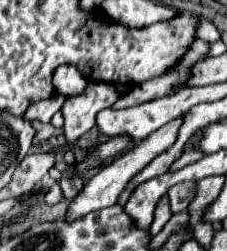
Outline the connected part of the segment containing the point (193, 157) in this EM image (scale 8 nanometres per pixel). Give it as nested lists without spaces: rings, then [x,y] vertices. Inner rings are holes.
[[[202,129],[198,130],[190,140],[185,144],[186,151],[182,156],[168,168],[168,172],[176,172],[184,166],[194,163],[204,156],[200,150],[194,148],[194,142],[198,142],[202,136]]]

